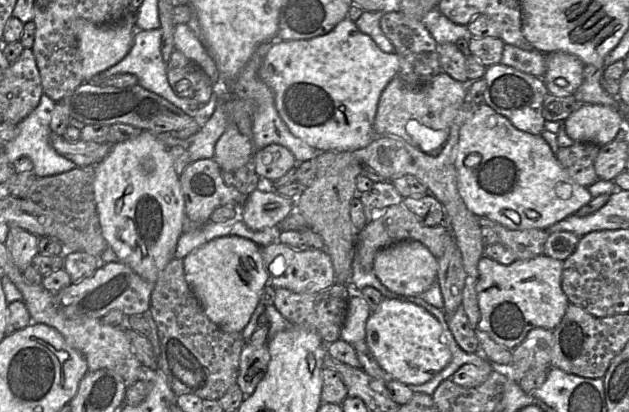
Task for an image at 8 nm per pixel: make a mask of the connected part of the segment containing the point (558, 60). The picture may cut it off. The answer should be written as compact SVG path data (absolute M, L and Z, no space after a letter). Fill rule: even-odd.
M553 52L546 55L546 71L542 79L549 93L556 96L574 95L583 81L585 64L575 55Z

